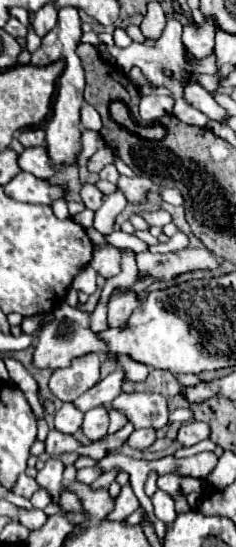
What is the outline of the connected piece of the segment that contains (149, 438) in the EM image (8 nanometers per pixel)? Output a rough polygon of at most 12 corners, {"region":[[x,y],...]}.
{"region":[[153,427],[135,429],[127,441],[147,449],[157,441]]}

